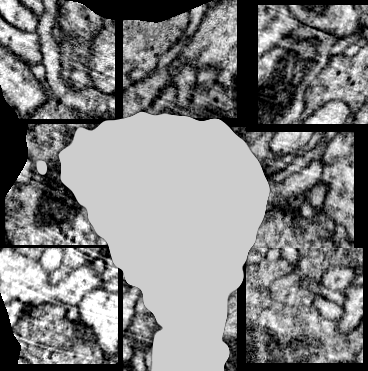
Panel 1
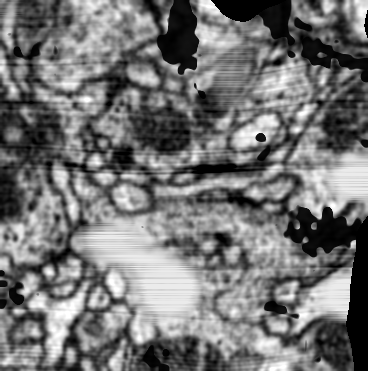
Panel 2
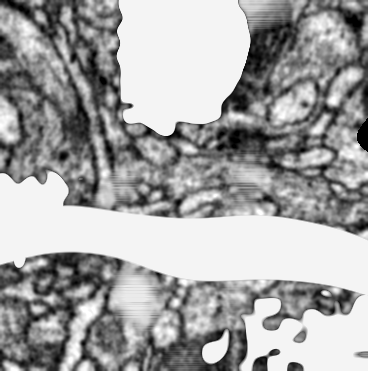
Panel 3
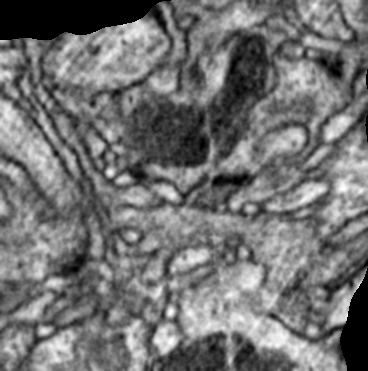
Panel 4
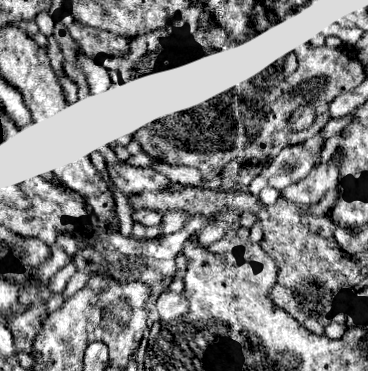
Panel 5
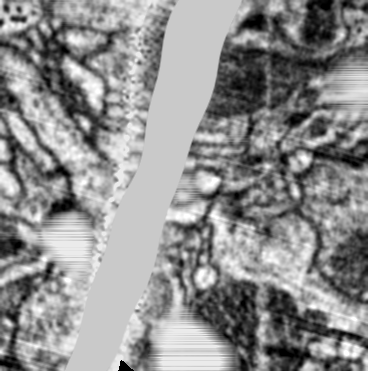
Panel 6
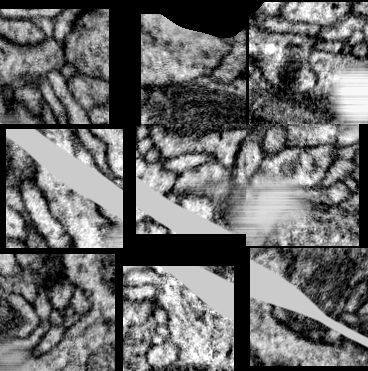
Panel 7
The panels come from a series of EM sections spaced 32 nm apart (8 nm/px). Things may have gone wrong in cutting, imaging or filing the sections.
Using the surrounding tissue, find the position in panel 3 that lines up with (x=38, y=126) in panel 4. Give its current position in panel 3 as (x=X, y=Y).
(x=60, y=54)

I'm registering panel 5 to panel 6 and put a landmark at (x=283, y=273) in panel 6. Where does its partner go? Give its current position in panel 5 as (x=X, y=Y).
(x=252, y=310)

